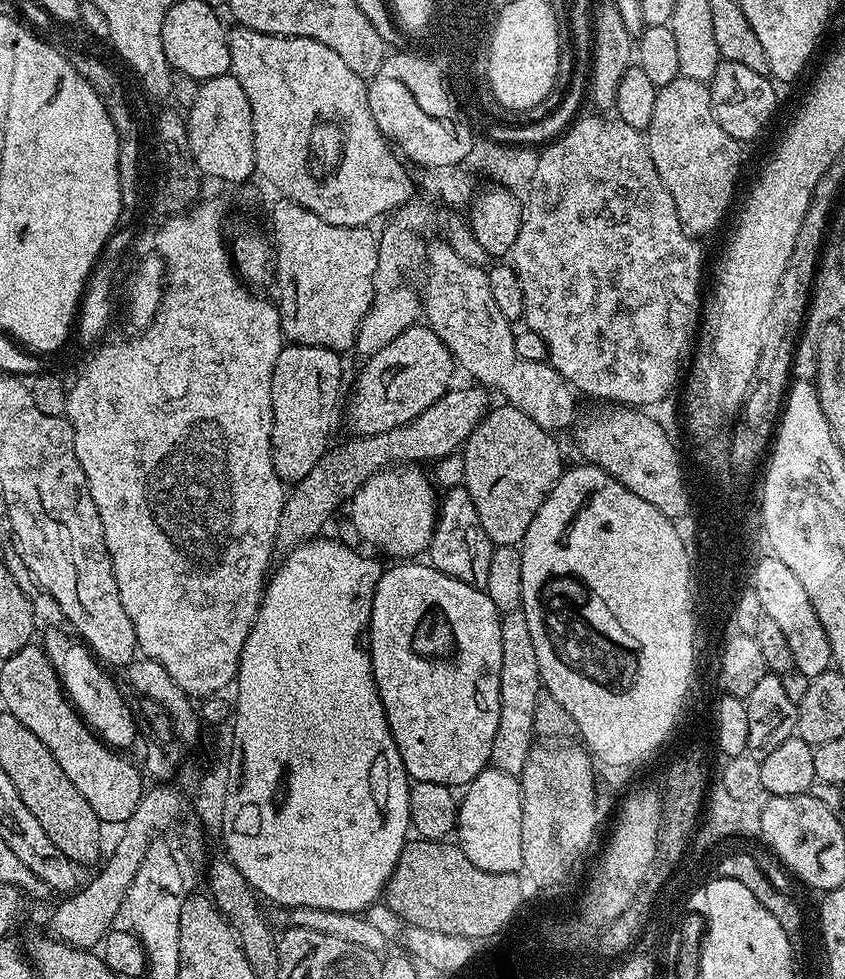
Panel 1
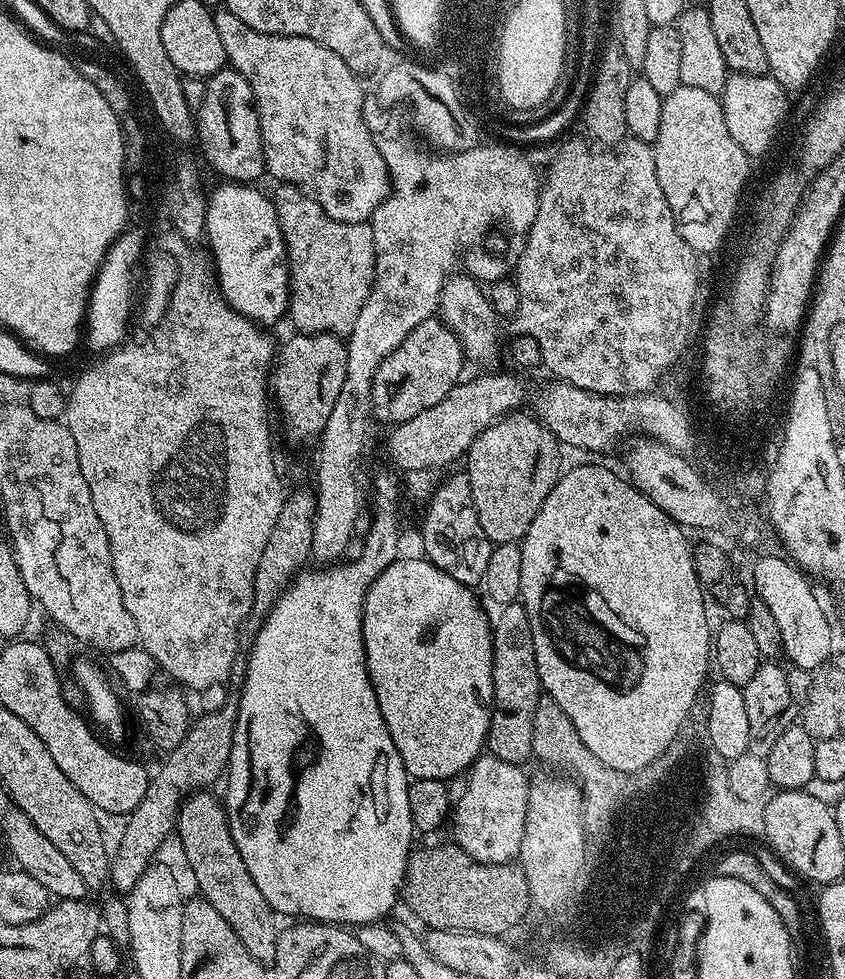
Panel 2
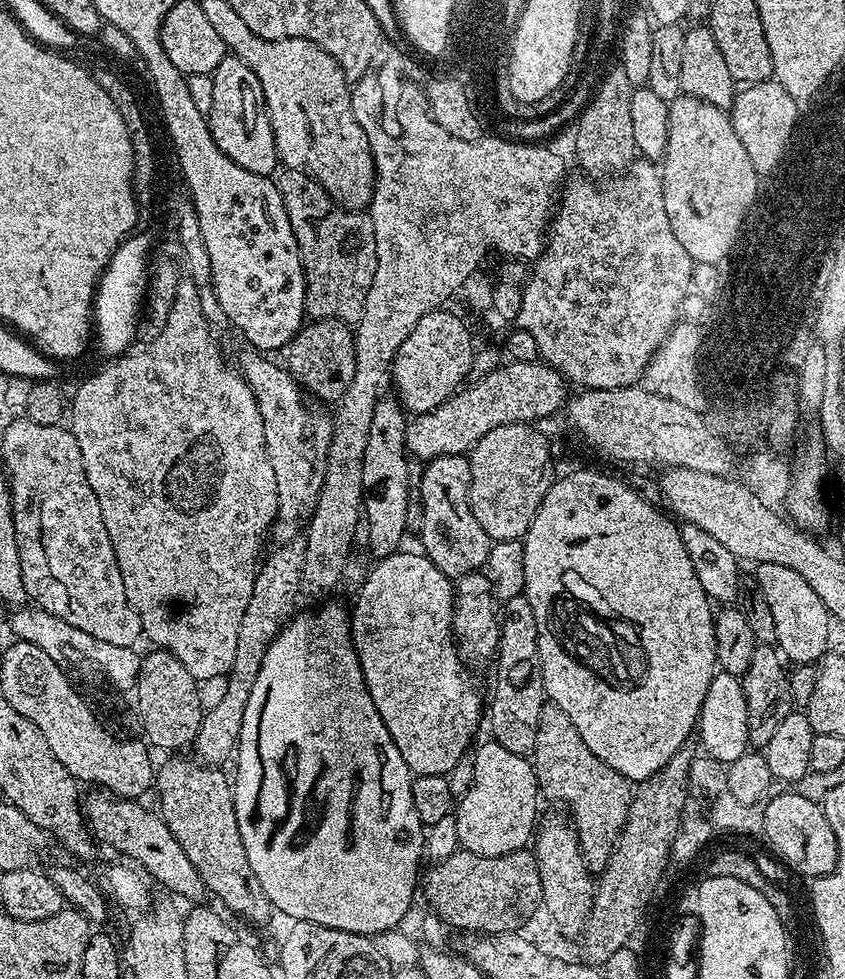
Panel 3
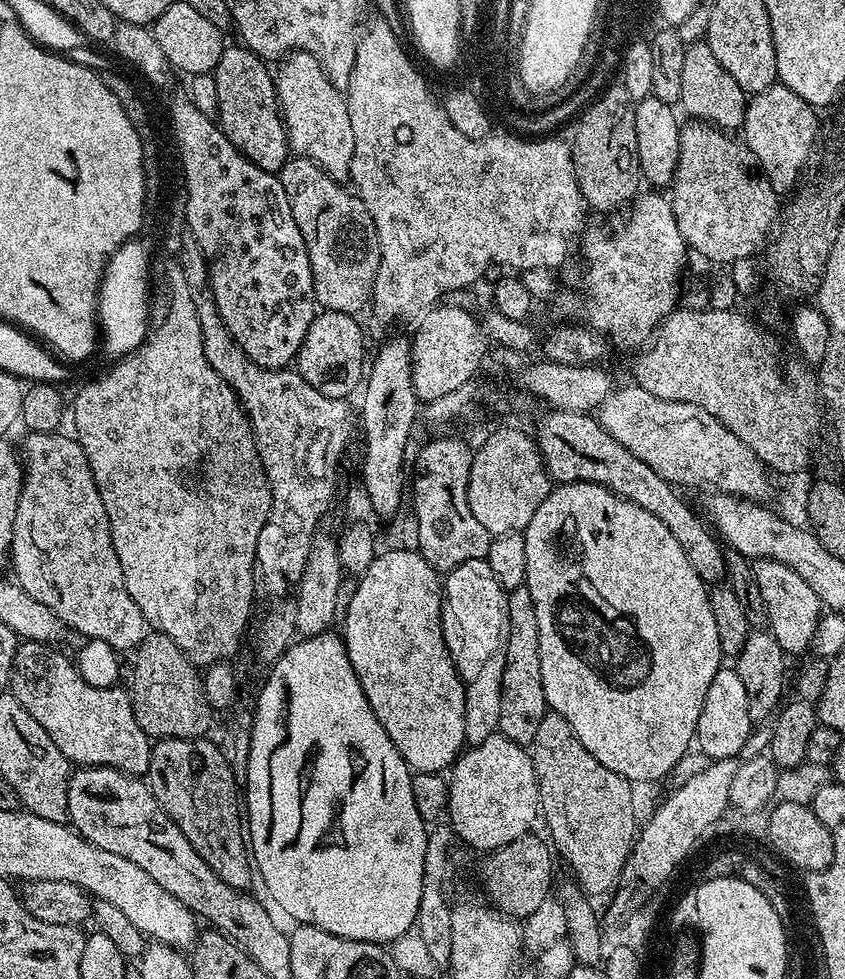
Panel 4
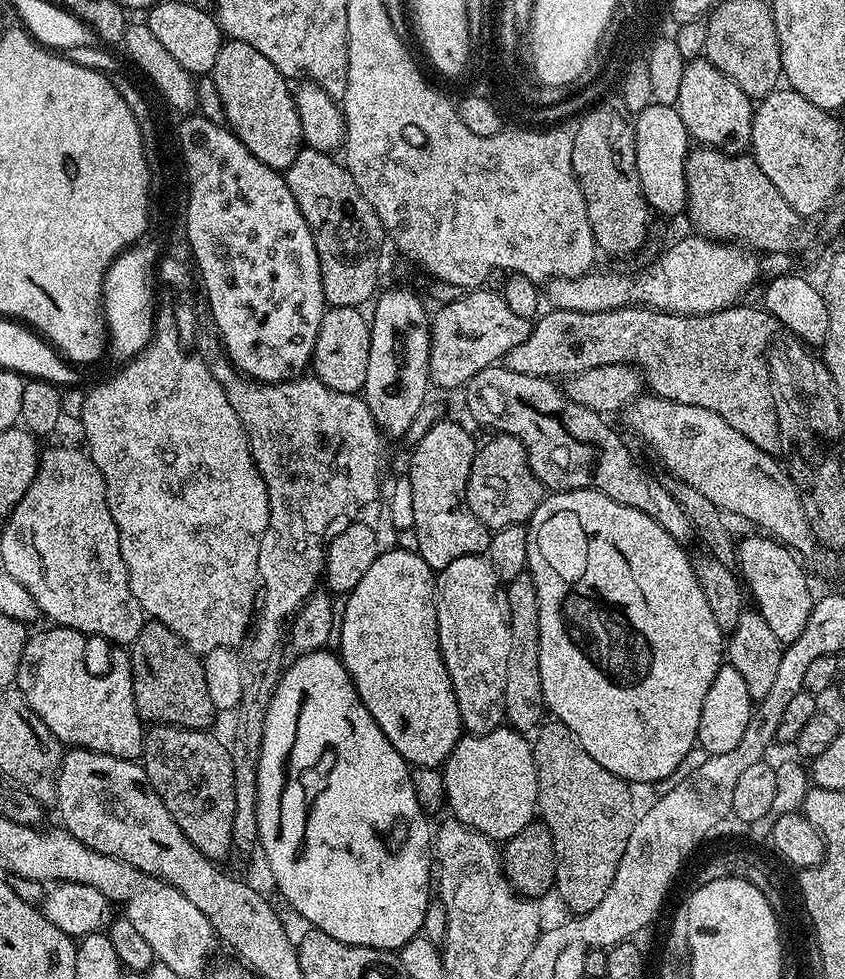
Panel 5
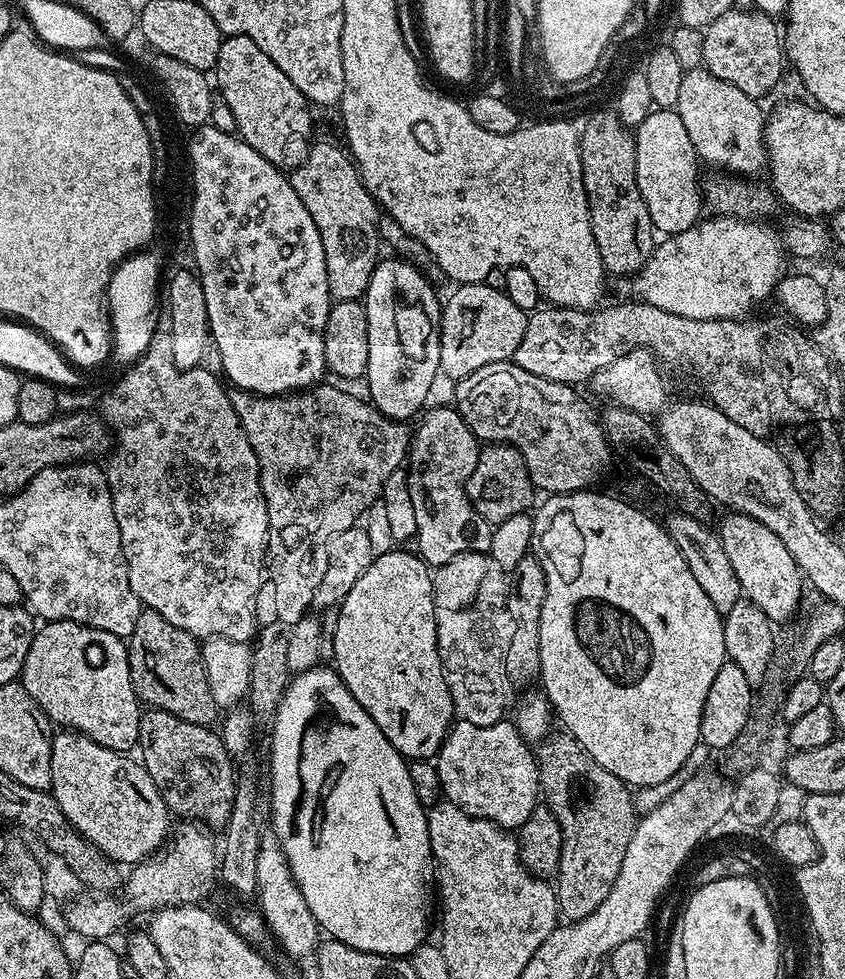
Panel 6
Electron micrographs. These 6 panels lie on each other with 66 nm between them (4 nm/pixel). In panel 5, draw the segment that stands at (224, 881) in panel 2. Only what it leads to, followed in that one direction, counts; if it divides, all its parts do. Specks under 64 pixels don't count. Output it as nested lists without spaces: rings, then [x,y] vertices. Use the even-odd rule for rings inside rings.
[[[154,724],[151,725],[144,733],[144,755],[142,763],[146,774],[150,778],[150,786],[154,786],[154,790],[162,798],[162,802],[166,806],[166,810],[170,810],[170,814],[174,818],[174,822],[178,822],[178,826],[182,830],[182,834],[186,834],[186,838],[197,848],[203,856],[208,857],[213,862],[224,862],[228,855],[233,855],[232,831],[234,830],[234,766],[232,765],[232,754],[227,743],[224,744],[213,733],[208,730],[198,728],[175,728],[172,724]]]

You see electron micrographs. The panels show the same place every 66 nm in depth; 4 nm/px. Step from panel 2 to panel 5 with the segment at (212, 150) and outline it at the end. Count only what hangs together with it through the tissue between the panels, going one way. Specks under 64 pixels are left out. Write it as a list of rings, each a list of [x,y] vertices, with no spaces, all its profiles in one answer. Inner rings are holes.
[[[231,38],[225,39],[218,50],[218,58],[214,62],[211,70],[211,76],[214,83],[218,85],[218,94],[222,94],[222,106],[226,110],[228,119],[227,127],[266,166],[277,170],[286,170],[298,158],[300,149],[304,144],[304,135],[302,134],[302,122],[296,109],[296,98],[293,89],[288,89],[289,81],[266,58],[266,54],[258,54],[254,46],[250,46],[241,40]]]

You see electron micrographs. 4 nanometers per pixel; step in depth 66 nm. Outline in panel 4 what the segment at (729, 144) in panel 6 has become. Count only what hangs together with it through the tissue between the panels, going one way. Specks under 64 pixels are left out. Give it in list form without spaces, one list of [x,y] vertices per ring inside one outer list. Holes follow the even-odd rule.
[[[706,42],[689,44],[684,49],[686,58],[682,61],[682,94],[679,107],[689,112],[689,117],[713,125],[721,130],[739,129],[744,123],[746,94],[725,68],[714,58],[714,50]]]

